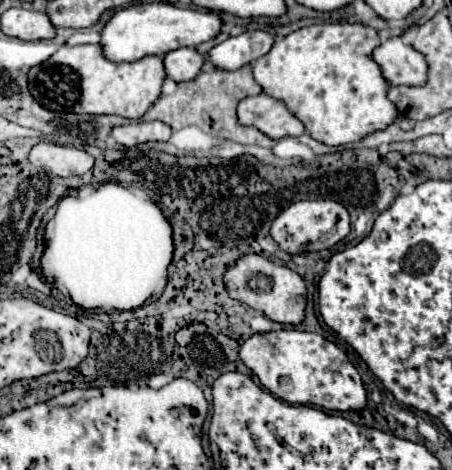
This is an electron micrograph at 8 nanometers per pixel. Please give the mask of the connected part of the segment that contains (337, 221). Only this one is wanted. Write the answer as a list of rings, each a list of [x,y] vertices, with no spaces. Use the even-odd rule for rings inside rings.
[[[302,200],[286,208],[272,224],[270,234],[276,244],[288,254],[320,252],[332,248],[350,232],[350,216],[346,208],[334,200]]]

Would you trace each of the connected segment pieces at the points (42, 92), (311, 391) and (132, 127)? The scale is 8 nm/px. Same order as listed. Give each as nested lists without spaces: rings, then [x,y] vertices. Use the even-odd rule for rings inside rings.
[[[64,44],[46,62],[28,70],[28,90],[42,108],[52,112],[118,114],[122,118],[140,120],[160,96],[164,78],[166,72],[160,56],[144,56],[136,62],[114,64],[102,56],[102,48],[96,44]]]
[[[276,330],[266,334],[254,334],[240,346],[240,358],[260,378],[262,386],[284,402],[320,406],[320,388],[322,388],[324,410],[360,412],[366,408],[368,392],[362,384],[358,370],[352,366],[344,350],[340,350],[334,342],[324,340],[320,334],[298,332],[298,330],[294,332]]]
[[[132,122],[112,130],[112,138],[122,146],[136,146],[142,142],[166,142],[172,136],[172,128],[164,122]]]

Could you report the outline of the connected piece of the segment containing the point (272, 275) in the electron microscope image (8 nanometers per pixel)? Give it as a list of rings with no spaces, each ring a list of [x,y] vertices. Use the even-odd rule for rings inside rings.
[[[246,254],[238,258],[224,274],[226,292],[230,298],[248,304],[254,310],[264,312],[270,320],[282,324],[300,324],[306,308],[306,284],[288,266],[278,266],[258,254]]]

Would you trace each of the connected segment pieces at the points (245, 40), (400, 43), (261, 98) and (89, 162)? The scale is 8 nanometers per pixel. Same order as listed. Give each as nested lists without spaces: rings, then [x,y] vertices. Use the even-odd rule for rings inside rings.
[[[246,30],[238,36],[230,36],[216,44],[208,52],[208,60],[218,70],[238,70],[248,62],[264,56],[274,44],[274,36],[262,30]]]
[[[400,36],[386,38],[378,48],[374,48],[372,60],[380,66],[382,78],[388,84],[422,86],[426,82],[428,64],[424,56]]]
[[[264,92],[238,104],[238,120],[240,124],[256,126],[272,138],[302,136],[306,132],[304,124],[286,108],[286,104],[266,96]]]
[[[50,142],[36,144],[30,150],[28,160],[34,166],[42,168],[44,172],[64,176],[64,178],[84,174],[94,166],[94,158],[90,154],[86,154],[84,150],[76,150],[70,146],[58,146],[58,144],[50,144]]]

